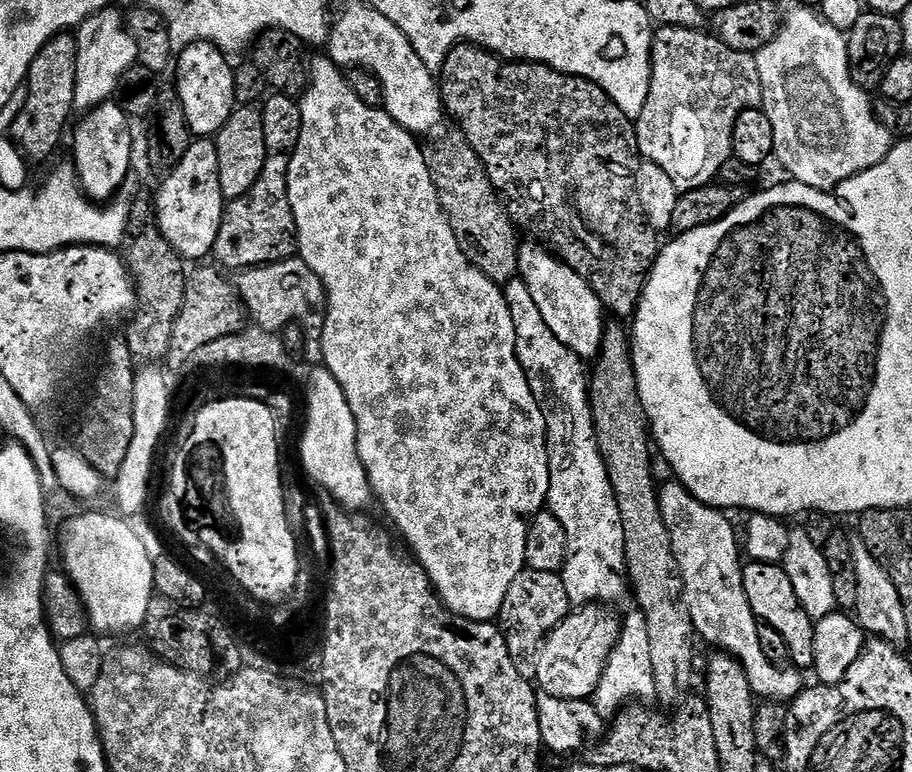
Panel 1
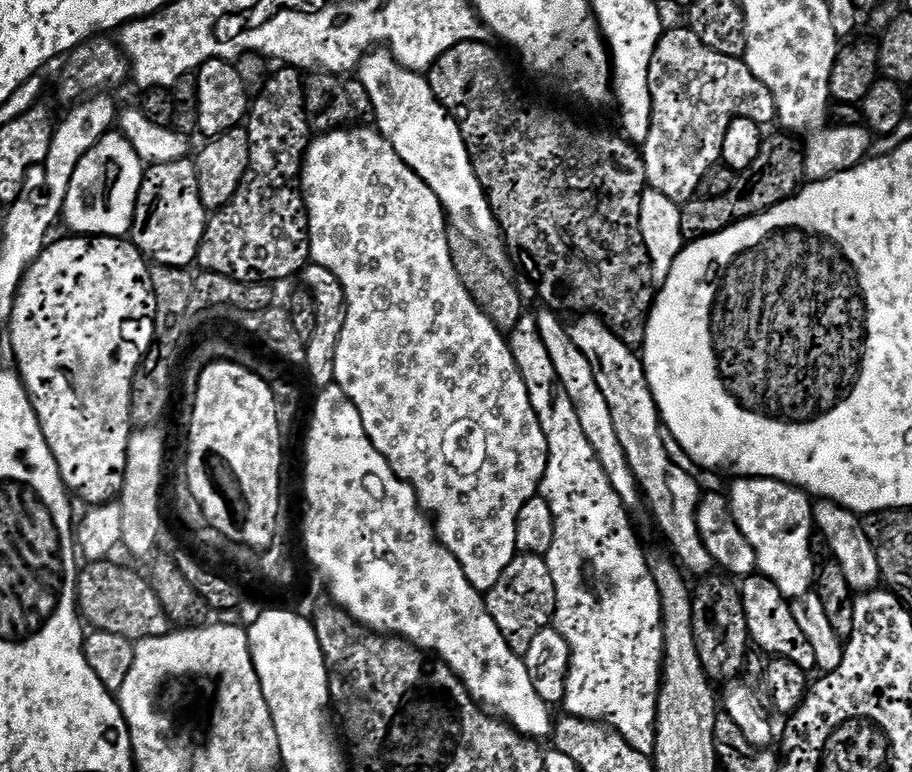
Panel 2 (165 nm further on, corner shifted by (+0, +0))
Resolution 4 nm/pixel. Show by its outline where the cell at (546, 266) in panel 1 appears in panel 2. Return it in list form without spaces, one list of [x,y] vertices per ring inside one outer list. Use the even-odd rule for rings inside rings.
[[[580,314],[573,320],[576,321],[568,324],[570,338],[574,338],[574,346],[578,346],[582,354],[586,354],[586,362],[590,362],[590,370],[594,370],[598,387],[602,389],[602,395],[610,405],[618,442],[622,442],[622,450],[626,450],[630,470],[634,470],[643,499],[652,507],[652,516],[660,523],[660,528],[672,547],[671,555],[679,561],[685,573],[697,572],[697,577],[700,578],[709,575],[714,563],[710,551],[703,544],[696,521],[696,510],[701,506],[702,492],[696,485],[695,478],[682,465],[675,464],[668,453],[669,441],[662,427],[660,412],[656,409],[654,394],[648,385],[643,359],[633,348],[626,346],[626,342],[622,342],[622,338],[618,338],[615,332],[611,332],[600,317]]]

